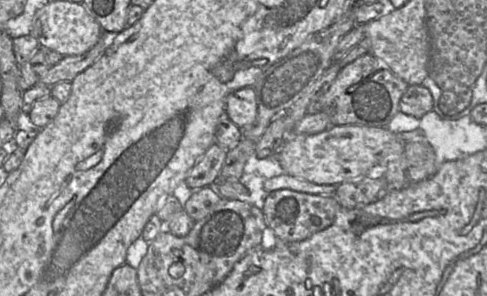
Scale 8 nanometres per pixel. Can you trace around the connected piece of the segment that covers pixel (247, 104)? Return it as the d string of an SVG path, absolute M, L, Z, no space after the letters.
M244 87L226 98L225 116L240 128L250 127L257 120L257 99L253 87Z

